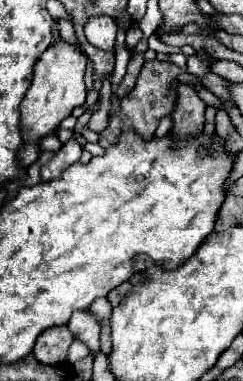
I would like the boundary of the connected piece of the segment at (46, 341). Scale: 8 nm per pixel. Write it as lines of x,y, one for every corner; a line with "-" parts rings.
68,325
52,327
38,337
32,353
40,363
60,365
66,361
68,347
72,345
72,341
74,341
74,335
72,331
68,331

